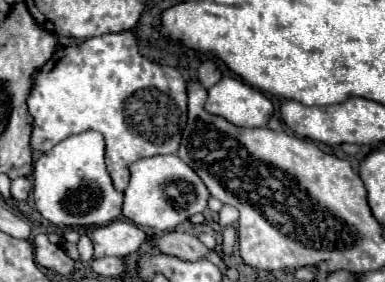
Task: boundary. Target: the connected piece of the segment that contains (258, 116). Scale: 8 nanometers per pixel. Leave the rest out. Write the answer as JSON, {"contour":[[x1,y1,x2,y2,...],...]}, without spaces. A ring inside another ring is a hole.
{"contour":[[225,76,209,92,205,110,241,128,261,128,273,114,273,104,257,88]]}

